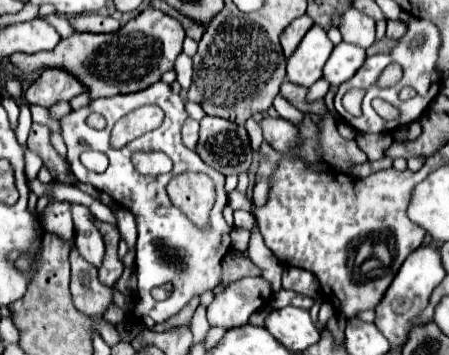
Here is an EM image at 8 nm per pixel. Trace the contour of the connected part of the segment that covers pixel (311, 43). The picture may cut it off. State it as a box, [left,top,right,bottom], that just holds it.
[286,24,334,88]

